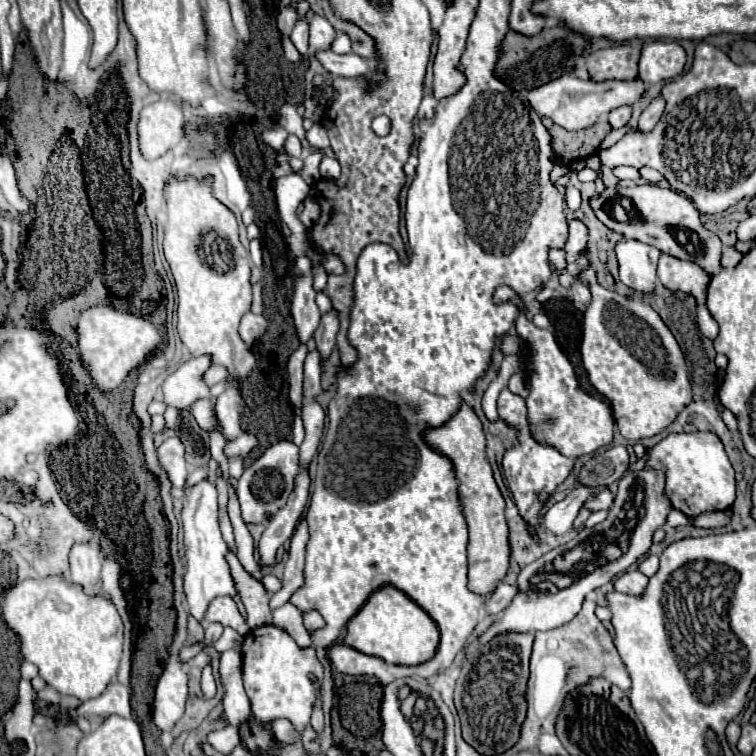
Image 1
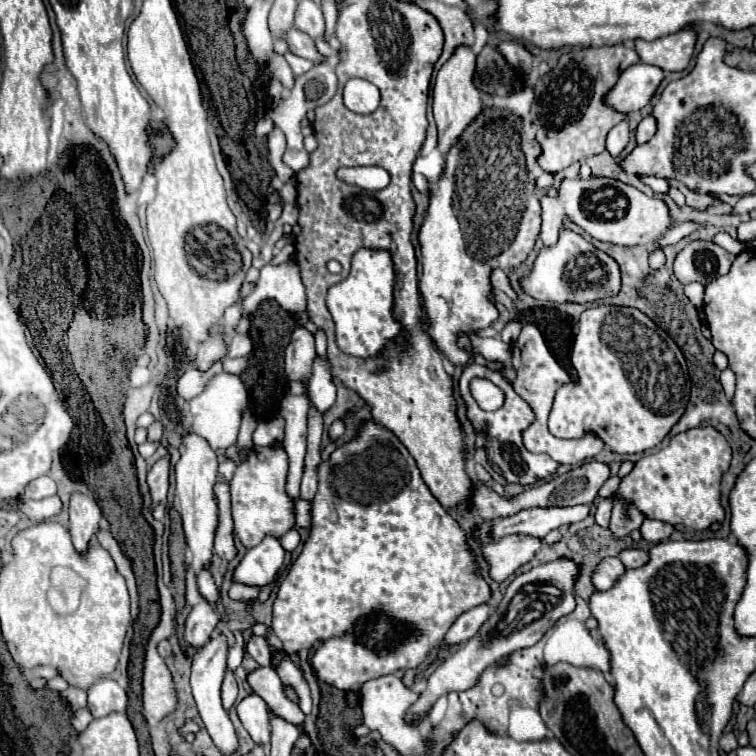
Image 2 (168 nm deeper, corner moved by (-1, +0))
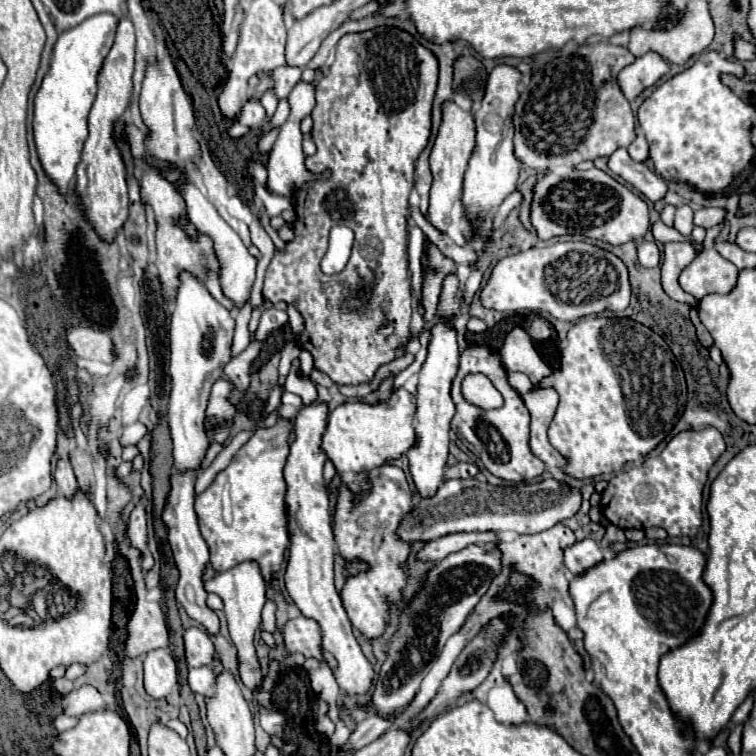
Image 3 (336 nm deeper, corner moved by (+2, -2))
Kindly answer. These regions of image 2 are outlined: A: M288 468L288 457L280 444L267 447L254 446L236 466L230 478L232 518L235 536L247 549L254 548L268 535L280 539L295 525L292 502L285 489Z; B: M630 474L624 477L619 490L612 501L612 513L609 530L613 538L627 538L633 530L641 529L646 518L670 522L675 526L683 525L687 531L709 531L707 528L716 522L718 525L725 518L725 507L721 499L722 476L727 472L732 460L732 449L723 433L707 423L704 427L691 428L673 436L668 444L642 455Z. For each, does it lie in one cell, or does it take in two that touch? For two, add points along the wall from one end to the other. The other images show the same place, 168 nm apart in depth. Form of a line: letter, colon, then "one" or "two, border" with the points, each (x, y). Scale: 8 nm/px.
A: one
B: two, border (616, 495), (619, 495), (626, 501), (632, 501), (646, 517)

